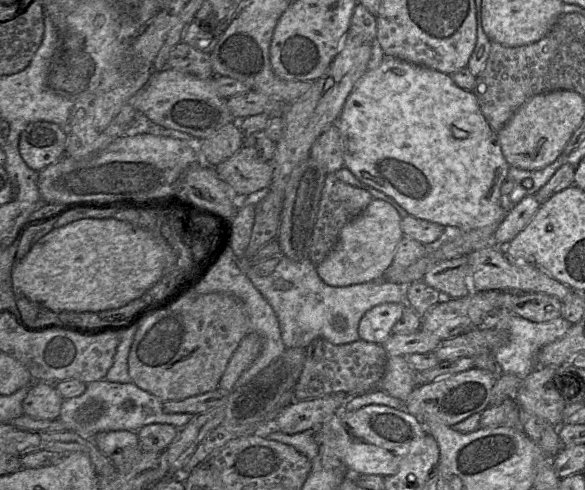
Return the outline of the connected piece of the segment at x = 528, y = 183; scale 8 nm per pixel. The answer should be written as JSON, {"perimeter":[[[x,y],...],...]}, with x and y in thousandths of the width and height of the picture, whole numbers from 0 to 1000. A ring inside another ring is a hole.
{"perimeter":[[[961,312],[945,333],[921,347],[896,347],[872,339],[867,361],[879,371],[879,384],[868,402],[870,418],[884,416],[897,400],[915,398],[952,345],[966,335],[962,322],[968,318],[971,316]]]}

